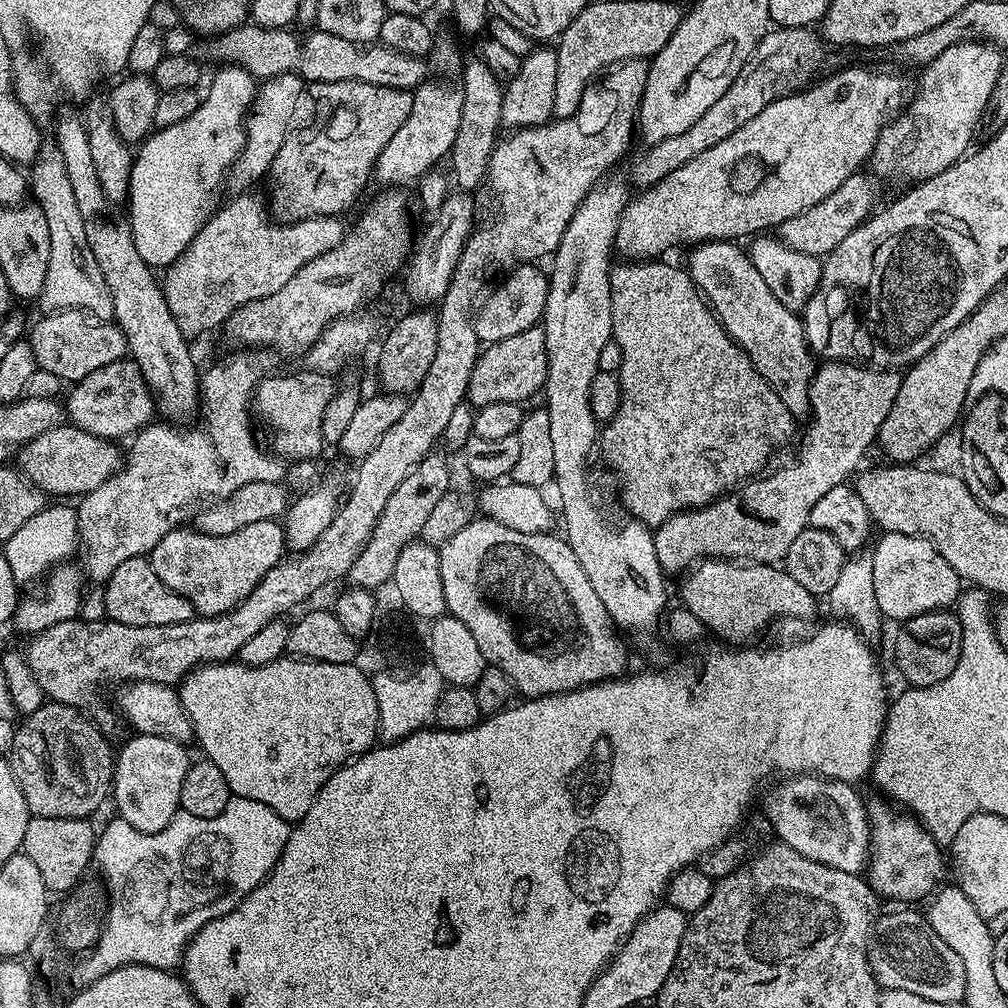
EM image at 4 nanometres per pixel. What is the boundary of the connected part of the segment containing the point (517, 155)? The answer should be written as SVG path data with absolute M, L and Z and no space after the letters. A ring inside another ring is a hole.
M625 60L615 65L615 67L613 67L599 82L589 84L588 89L582 94L582 102L578 106L576 115L572 117L570 122L553 119L547 124L541 124L539 128L518 128L511 134L508 134L508 137L506 137L505 140L503 137L503 139L497 143L496 148L492 151L492 156L488 160L488 174L486 177L486 184L489 184L489 186L492 187L492 200L496 203L496 213L493 214L492 220L486 221L485 224L477 223L475 227L473 227L471 234L469 234L467 243L464 244L464 249L460 255L458 266L452 275L450 286L446 290L444 299L438 308L438 350L434 356L434 362L430 364L430 370L426 370L426 378L422 378L419 388L417 388L414 393L414 399L416 399L416 401L413 399L411 403L409 403L406 414L402 414L402 418L398 418L398 422L394 422L394 426L390 426L390 430L386 430L386 435L382 437L382 442L378 442L378 446L374 446L374 450L370 450L370 454L366 454L363 460L359 461L358 468L360 468L360 477L353 482L352 493L350 493L349 496L347 493L346 499L336 509L336 517L332 519L330 526L326 526L326 530L322 530L322 538L318 538L318 542L314 542L309 546L308 551L301 552L295 558L292 558L296 560L285 558L281 560L279 564L275 564L275 566L273 566L273 568L266 574L266 578L262 578L258 582L256 589L254 589L242 603L238 606L234 606L229 610L229 612L222 614L221 616L196 616L186 622L178 622L177 624L171 624L170 626L126 626L125 624L119 624L118 622L114 622L107 618L102 620L89 620L87 622L83 619L77 618L74 620L67 620L66 622L58 622L46 630L35 633L35 635L29 639L32 641L29 642L28 648L26 647L28 665L34 674L34 678L38 682L38 686L42 686L44 695L49 701L57 704L84 706L84 703L86 703L87 700L103 686L103 684L108 684L111 680L116 683L116 686L123 685L125 682L131 682L133 680L153 680L159 684L170 684L173 686L179 685L180 681L183 680L188 673L193 672L193 670L200 667L202 664L223 664L231 661L233 658L239 657L242 646L246 646L246 642L250 642L250 638L254 638L254 634L258 634L258 630L262 630L262 626L266 626L271 620L283 617L285 615L283 612L290 611L295 604L302 603L307 596L314 595L319 588L326 587L331 580L343 581L345 577L347 577L350 566L354 566L358 554L366 546L366 542L370 538L370 534L374 530L374 526L378 522L382 510L386 510L386 502L390 498L390 494L394 494L394 490L398 490L398 485L401 484L402 478L406 478L406 474L410 474L410 470L414 470L414 466L418 466L418 462L422 462L427 458L427 456L433 455L435 448L432 447L434 447L435 444L438 444L438 441L443 437L446 426L450 422L450 417L454 415L454 410L458 410L458 406L465 403L468 394L468 387L470 386L470 376L474 374L474 368L482 351L482 345L478 338L478 334L476 333L474 305L481 299L482 293L485 291L484 263L486 263L491 256L524 256L527 254L528 248L536 256L551 257L553 253L555 253L557 246L562 242L562 234L566 230L566 226L570 221L572 221L572 216L575 214L577 208L580 207L580 203L584 201L585 194L587 194L591 188L595 188L597 184L601 183L601 181L609 175L607 172L627 154L628 147L632 144L632 132L634 136L634 133L638 128L638 113L640 111L640 103L642 102L642 94L646 90L647 77L648 64L645 63L644 60Z

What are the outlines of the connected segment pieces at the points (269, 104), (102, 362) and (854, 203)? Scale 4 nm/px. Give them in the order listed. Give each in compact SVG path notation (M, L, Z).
M293 71L273 76L272 79L263 81L259 85L256 99L252 102L252 113L246 121L244 148L226 177L227 187L229 189L232 187L233 193L247 192L259 176L269 175L278 150L282 150L282 142L289 132L293 131L292 119L296 116L296 107L300 104L300 95L303 94L304 88L306 88L305 81Z
M78 308L50 312L41 317L30 328L30 343L37 369L56 374L63 382L75 382L94 374L96 370L102 370L104 366L110 366L116 360L125 359L128 343L124 331L117 328L115 323L89 316Z
M862 170L856 172L846 182L842 182L842 186L838 186L838 190L834 190L834 194L830 194L830 198L826 198L822 202L818 202L818 206L810 206L810 210L782 222L778 229L779 239L783 240L786 246L799 252L805 252L817 258L827 256L834 250L834 246L838 246L838 242L842 242L842 238L846 238L846 234L853 232L869 216L873 215L874 209L877 207L877 205L875 206L875 182L877 183L877 181L871 175L868 177L865 174L867 173Z

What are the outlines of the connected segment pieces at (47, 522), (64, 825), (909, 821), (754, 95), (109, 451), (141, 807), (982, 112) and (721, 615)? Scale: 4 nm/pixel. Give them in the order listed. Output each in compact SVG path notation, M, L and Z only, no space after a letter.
M52 502L41 512L34 514L22 530L14 533L10 539L3 541L2 549L11 573L20 586L26 586L31 580L39 581L48 575L58 564L71 561L78 548L76 534L76 508L68 502Z
M33 816L30 826L26 826L26 838L24 839L23 855L38 866L42 874L42 882L46 882L49 893L64 892L68 894L81 883L84 871L94 860L97 829L92 829L91 819L85 818L42 818Z
M880 800L867 805L872 842L866 865L866 879L876 891L877 897L927 901L945 883L945 853L944 856L940 853L943 852L941 845L936 843L915 816Z
M773 27L769 30L756 47L756 53L746 62L746 66L742 66L742 74L738 74L730 90L726 90L726 94L722 94L722 98L718 98L718 102L714 102L714 106L710 106L710 110L706 110L706 114L702 114L690 130L682 130L682 134L674 134L674 138L651 145L644 161L637 166L631 183L636 183L640 190L651 188L666 178L666 174L674 174L674 170L686 166L686 162L698 158L704 150L710 150L710 146L718 146L722 138L730 138L734 130L758 118L758 114L762 114L762 110L766 110L768 103L777 96L785 95L789 89L796 90L807 85L813 79L812 71L824 60L825 45L821 37L817 33L816 37L814 33L812 28Z
M70 422L59 424L46 434L38 434L29 444L25 444L18 453L18 468L31 480L35 488L54 498L83 498L90 490L98 490L122 466L122 452L110 440L90 434L81 428L75 428Z
M161 736L131 737L114 756L111 799L116 799L119 819L130 822L139 832L157 832L162 830L176 817L180 808L182 778L190 763L188 748L177 740Z
M964 40L942 50L934 62L923 65L921 72L924 73L920 76L916 97L906 108L908 113L896 125L893 123L874 146L870 157L871 171L877 177L893 176L896 180L919 182L934 178L934 174L942 174L942 170L957 164L969 151L968 143L980 119L983 116L985 119L989 111L994 82L998 82L1005 59L1005 53L994 44Z
M709 558L697 563L684 578L680 584L679 603L690 610L690 614L694 614L709 633L717 632L724 642L732 646L751 641L748 639L755 632L762 631L775 616L808 616L818 604L817 597L798 586L788 572L774 564Z

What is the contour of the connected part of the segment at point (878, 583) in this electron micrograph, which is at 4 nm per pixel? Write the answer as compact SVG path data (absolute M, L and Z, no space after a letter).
M884 532L877 542L876 549L870 552L872 565L874 566L874 594L878 597L881 617L888 616L895 622L903 622L914 618L918 614L927 612L939 612L948 610L959 601L962 591L962 581L954 567L942 558L942 554L933 546L932 542L922 537L914 537L910 534Z

